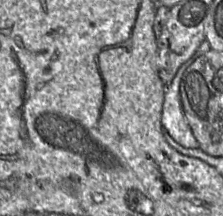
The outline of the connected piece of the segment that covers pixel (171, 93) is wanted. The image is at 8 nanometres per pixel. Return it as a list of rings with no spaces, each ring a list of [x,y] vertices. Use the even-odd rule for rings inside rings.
[[[191,57],[185,62],[178,69],[171,83],[166,86],[161,116],[161,123],[164,130],[178,144],[191,149],[199,148],[199,143],[194,137],[184,114],[180,95],[180,82],[185,71],[194,60],[195,57]]]

